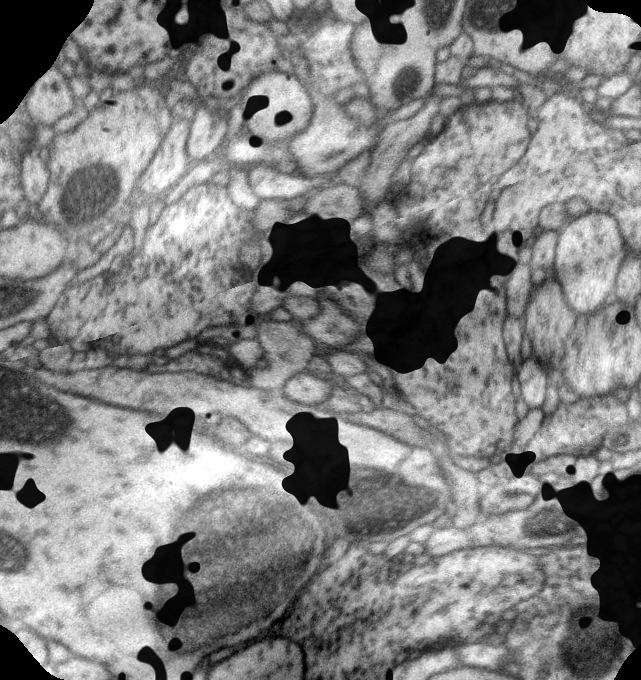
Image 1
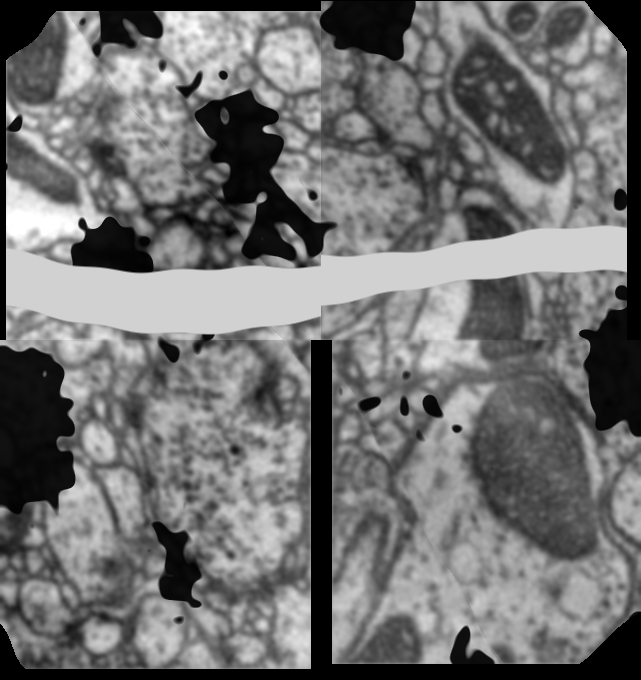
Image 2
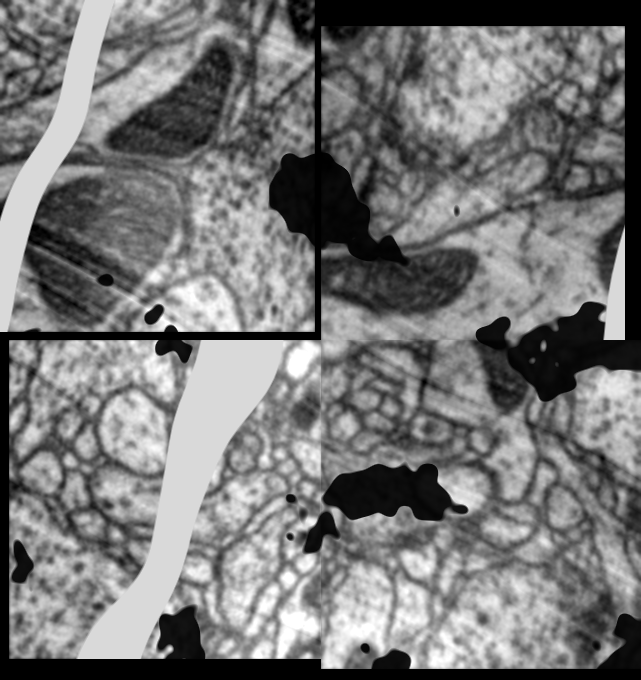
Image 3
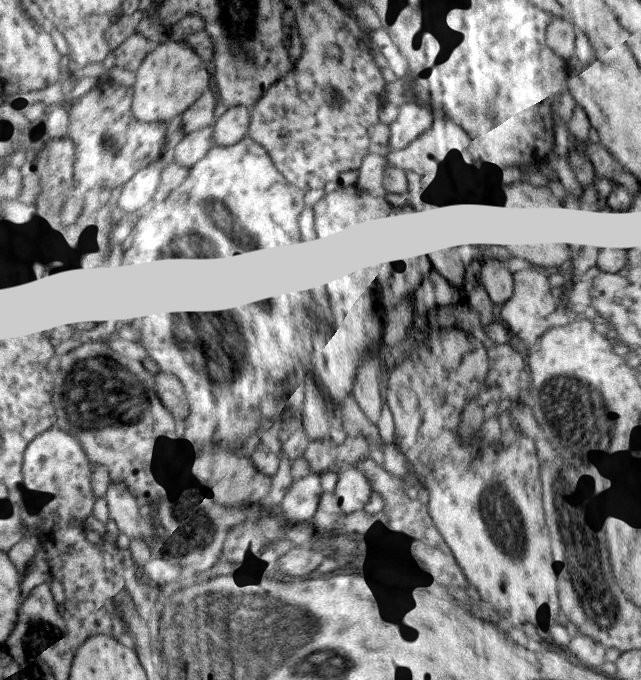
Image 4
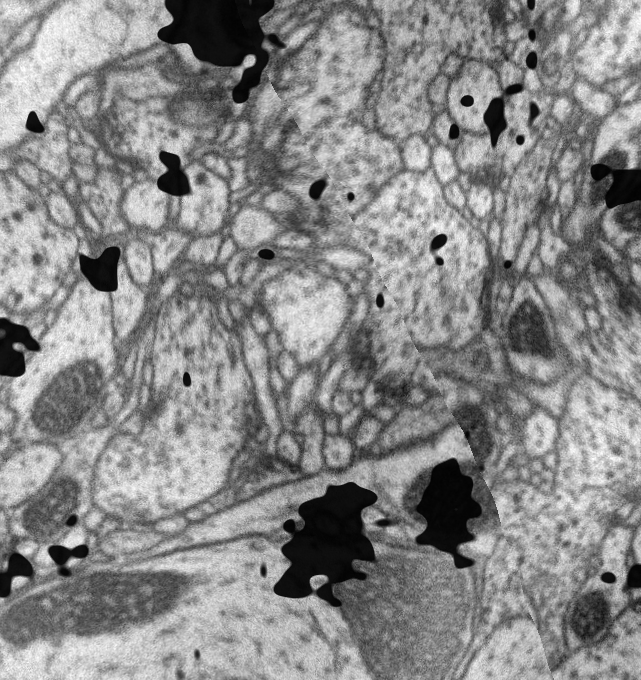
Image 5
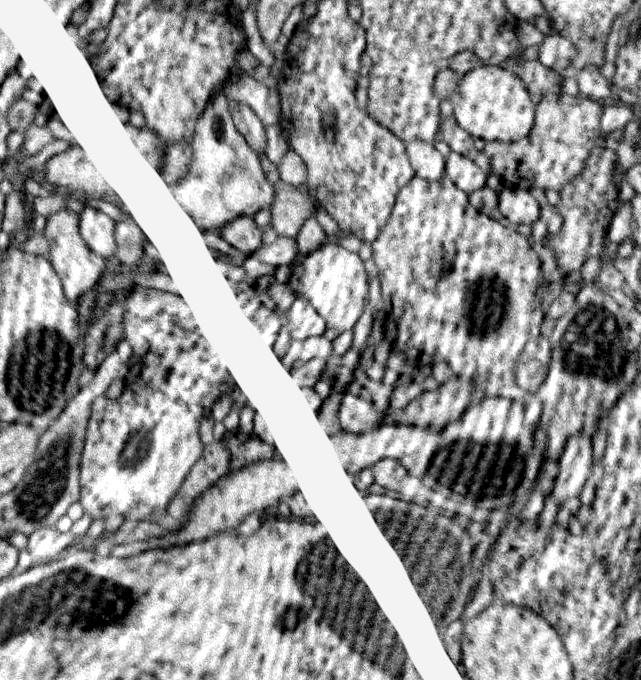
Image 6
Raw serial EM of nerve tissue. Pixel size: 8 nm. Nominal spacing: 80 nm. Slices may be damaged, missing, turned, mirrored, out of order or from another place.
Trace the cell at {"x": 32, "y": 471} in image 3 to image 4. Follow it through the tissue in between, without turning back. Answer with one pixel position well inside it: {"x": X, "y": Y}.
{"x": 230, "y": 128}

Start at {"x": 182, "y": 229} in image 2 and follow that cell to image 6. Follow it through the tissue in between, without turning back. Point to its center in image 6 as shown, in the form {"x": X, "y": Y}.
{"x": 291, "y": 211}

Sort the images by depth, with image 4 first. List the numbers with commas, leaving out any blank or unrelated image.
4, 6, 5, 1, 3, 2

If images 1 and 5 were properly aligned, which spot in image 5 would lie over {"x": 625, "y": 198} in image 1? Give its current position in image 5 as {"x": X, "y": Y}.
{"x": 470, "y": 31}

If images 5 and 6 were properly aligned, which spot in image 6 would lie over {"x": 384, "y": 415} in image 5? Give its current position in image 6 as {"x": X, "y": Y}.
{"x": 414, "y": 382}

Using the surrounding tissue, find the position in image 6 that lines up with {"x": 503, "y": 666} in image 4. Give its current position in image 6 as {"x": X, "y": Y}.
{"x": 138, "y": 585}

